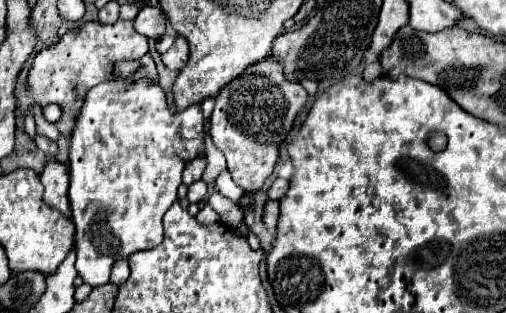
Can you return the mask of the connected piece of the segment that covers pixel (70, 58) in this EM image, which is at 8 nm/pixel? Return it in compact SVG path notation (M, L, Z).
M115 21L113 25L103 25L103 23L81 23L79 27L67 31L55 45L41 49L35 57L33 57L33 65L27 77L27 95L39 105L39 109L43 111L43 107L47 107L49 103L55 103L61 107L61 119L55 121L53 125L59 129L61 135L71 137L77 113L83 107L83 99L87 95L87 91L99 83L105 81L115 81L121 79L113 73L113 65L119 61L127 61L127 59L141 59L147 53L147 37L139 35L133 29L133 21Z

